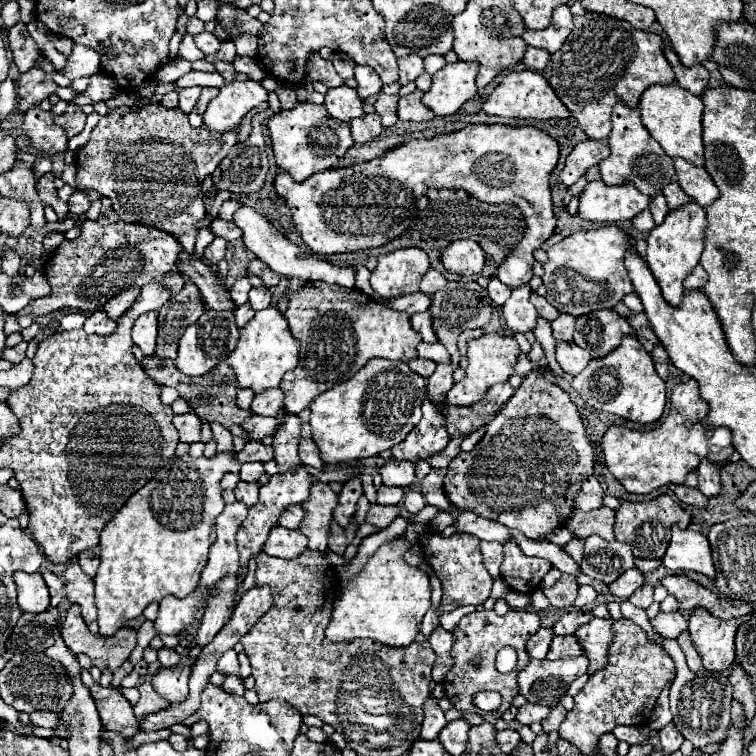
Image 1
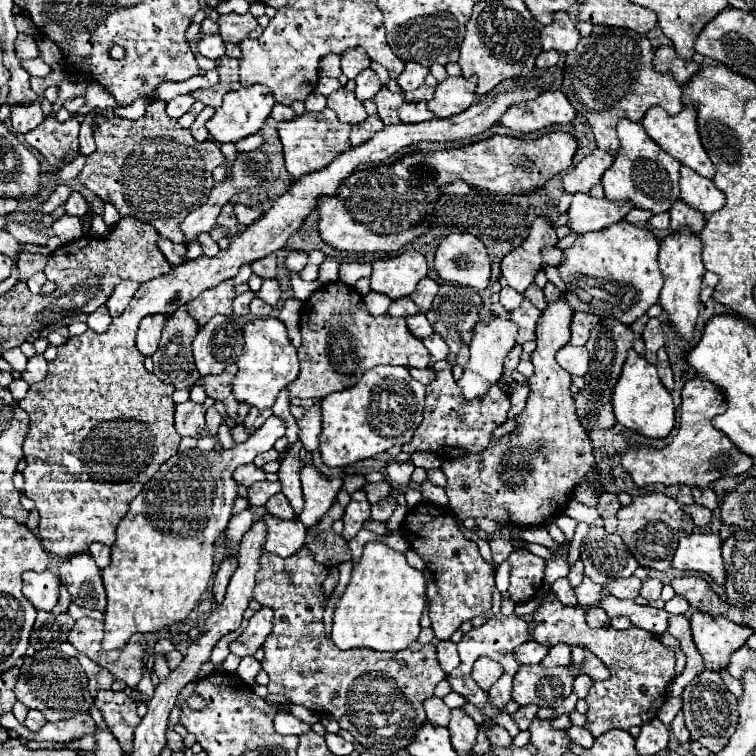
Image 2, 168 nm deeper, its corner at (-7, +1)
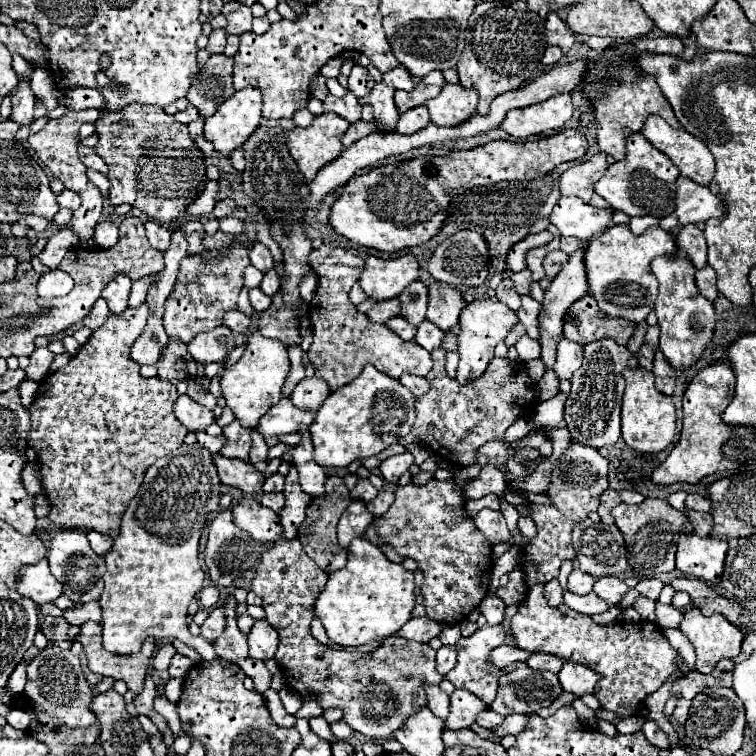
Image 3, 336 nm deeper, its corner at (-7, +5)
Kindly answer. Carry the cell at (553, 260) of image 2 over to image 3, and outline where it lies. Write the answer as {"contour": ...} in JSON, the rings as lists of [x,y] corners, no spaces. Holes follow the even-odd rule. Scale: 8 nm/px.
{"contour":[[[553,251],[553,253],[549,253],[547,257],[545,257],[545,261],[543,261],[543,267],[545,267],[545,275],[547,275],[547,279],[553,279],[559,271],[561,271],[561,267],[563,267],[563,263],[567,261],[567,253],[563,253],[563,251]]]}

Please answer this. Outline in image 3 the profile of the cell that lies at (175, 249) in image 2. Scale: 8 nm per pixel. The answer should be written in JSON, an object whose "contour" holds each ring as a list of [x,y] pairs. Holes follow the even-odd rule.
{"contour":[[[145,221],[145,233],[147,233],[149,243],[159,251],[165,251],[171,243],[171,231],[159,225],[157,221]]]}

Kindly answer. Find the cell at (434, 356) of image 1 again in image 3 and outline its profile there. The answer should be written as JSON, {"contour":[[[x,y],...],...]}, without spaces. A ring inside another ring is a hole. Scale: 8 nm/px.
{"contour":[[[423,321],[421,327],[417,329],[413,341],[415,341],[417,345],[421,345],[423,349],[433,351],[433,347],[441,347],[443,335],[445,335],[445,333],[443,333],[437,325],[433,325],[433,323],[429,323],[429,321]]]}

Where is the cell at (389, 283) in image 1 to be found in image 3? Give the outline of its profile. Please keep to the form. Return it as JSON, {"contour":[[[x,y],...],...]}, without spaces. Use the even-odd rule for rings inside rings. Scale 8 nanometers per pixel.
{"contour":[[[409,253],[397,259],[367,257],[359,277],[361,289],[375,301],[399,297],[399,293],[419,277],[419,263]]]}

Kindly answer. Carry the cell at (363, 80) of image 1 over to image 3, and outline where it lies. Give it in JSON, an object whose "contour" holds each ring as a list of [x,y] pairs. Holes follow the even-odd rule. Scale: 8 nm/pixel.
{"contour":[[[355,65],[355,67],[351,69],[347,89],[349,89],[351,93],[355,93],[359,99],[361,99],[361,97],[365,97],[365,95],[371,91],[371,87],[373,87],[373,85],[375,85],[375,81],[373,81],[373,77],[367,73],[367,69],[365,69],[365,67]]]}

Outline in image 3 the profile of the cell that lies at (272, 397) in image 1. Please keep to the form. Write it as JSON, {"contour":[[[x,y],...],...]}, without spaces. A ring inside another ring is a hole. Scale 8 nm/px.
{"contour":[[[233,421],[231,425],[223,427],[225,433],[225,445],[221,449],[221,455],[227,459],[241,459],[249,461],[249,447],[251,447],[251,431],[241,427],[239,421]]]}

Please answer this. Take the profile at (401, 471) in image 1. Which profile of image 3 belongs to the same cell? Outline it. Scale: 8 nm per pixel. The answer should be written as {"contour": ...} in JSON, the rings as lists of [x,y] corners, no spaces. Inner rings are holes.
{"contour":[[[401,453],[401,455],[393,455],[389,459],[385,459],[381,465],[379,465],[379,471],[383,475],[385,481],[389,483],[397,483],[399,477],[415,463],[413,455],[411,453]]]}

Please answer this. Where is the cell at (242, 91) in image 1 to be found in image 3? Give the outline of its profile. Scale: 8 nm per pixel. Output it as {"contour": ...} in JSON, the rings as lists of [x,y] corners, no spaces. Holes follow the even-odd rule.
{"contour":[[[257,87],[235,91],[233,97],[217,107],[215,115],[205,119],[205,139],[213,143],[215,151],[231,157],[251,131],[257,129],[261,121],[261,103],[263,97]]]}

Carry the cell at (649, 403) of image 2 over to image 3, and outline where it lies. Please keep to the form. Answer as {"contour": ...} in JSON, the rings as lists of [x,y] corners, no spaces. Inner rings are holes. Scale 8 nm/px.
{"contour":[[[627,369],[625,373],[625,395],[621,409],[621,439],[637,453],[659,453],[675,437],[675,407],[673,399],[655,391],[653,375],[645,369]]]}

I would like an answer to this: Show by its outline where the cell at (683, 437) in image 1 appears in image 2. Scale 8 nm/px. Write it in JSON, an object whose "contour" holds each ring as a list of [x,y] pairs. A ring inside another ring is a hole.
{"contour":[[[695,377],[687,381],[683,387],[683,403],[681,403],[681,423],[673,441],[661,449],[645,447],[645,445],[629,445],[619,453],[623,469],[631,475],[637,487],[647,487],[651,483],[663,485],[689,485],[689,487],[707,487],[711,481],[721,477],[737,477],[751,469],[753,461],[749,455],[741,453],[723,431],[711,425],[711,419],[725,411],[727,403],[719,387],[709,381]]]}

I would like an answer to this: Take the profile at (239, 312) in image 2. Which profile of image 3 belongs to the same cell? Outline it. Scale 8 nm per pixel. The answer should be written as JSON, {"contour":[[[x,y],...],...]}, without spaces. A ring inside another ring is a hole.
{"contour":[[[235,309],[235,311],[227,311],[223,315],[223,325],[229,327],[233,333],[245,333],[249,329],[249,325],[251,325],[251,319]]]}

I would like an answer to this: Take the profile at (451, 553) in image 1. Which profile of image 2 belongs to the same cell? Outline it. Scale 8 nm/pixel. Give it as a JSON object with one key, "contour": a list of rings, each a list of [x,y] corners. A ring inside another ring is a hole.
{"contour":[[[419,503],[407,513],[403,521],[403,533],[409,545],[421,555],[421,559],[425,559],[425,565],[435,575],[439,593],[429,603],[429,617],[435,637],[443,641],[449,639],[463,621],[469,621],[491,609],[495,569],[481,557],[477,543],[463,537],[453,515],[441,511],[443,507],[437,507],[433,503]]]}

